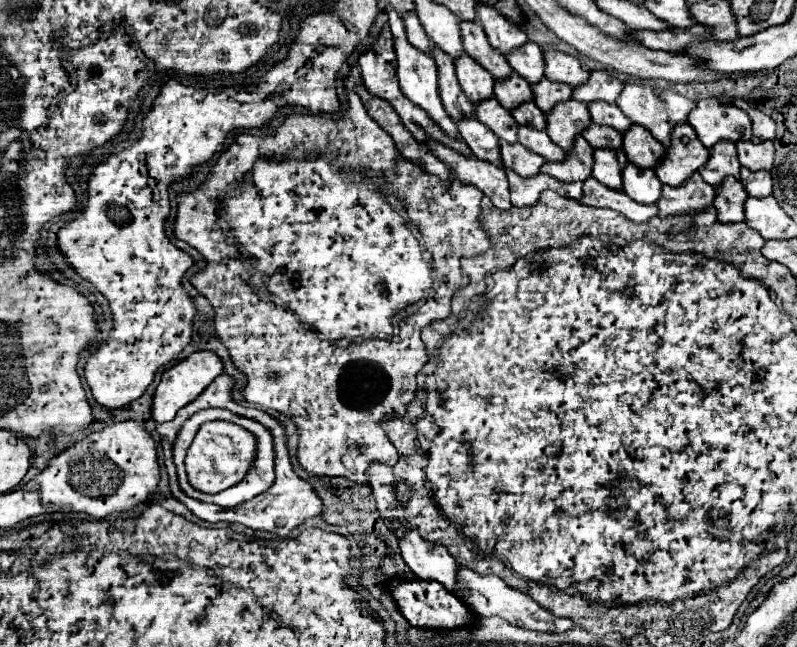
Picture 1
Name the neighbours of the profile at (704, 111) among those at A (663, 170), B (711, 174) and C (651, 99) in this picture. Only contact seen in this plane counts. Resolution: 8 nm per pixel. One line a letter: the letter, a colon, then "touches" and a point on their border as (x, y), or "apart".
A: touches (697, 135)
B: touches (721, 140)
C: touches (689, 111)

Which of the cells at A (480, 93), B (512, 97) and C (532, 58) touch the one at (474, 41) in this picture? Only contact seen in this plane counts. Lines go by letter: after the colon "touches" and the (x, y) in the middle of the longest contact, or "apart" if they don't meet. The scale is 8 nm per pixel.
A: touches (480, 64)
B: touches (506, 78)
C: touches (508, 63)

